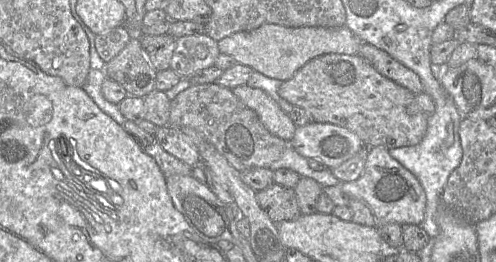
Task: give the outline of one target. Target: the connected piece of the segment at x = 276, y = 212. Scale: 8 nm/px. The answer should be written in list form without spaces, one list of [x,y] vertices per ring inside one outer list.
[[[274,182],[266,189],[257,191],[256,198],[260,207],[275,223],[293,220],[301,214],[294,188]]]

